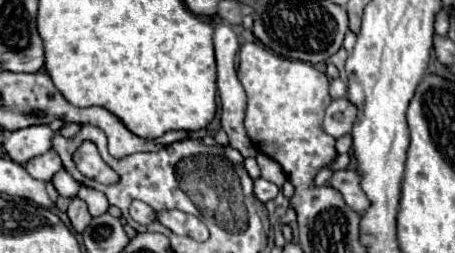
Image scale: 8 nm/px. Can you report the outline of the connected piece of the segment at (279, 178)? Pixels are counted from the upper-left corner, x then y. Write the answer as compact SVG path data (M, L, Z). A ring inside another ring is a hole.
M259 153L259 155L257 155L257 163L259 163L259 167L261 167L261 177L263 177L263 179L275 183L277 187L281 187L281 185L287 181L287 177L285 177L285 173L281 171L279 163L273 161L271 157Z

